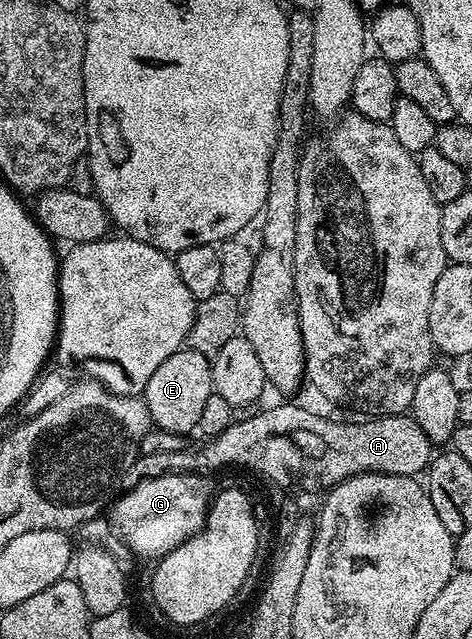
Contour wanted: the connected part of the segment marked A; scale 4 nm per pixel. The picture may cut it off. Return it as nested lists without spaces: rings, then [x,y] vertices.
[[[271,406],[260,409],[257,416],[249,420],[232,422],[225,432],[214,435],[200,450],[184,448],[177,452],[140,453],[119,474],[117,486],[126,492],[137,488],[145,480],[157,480],[166,474],[189,474],[192,472],[211,472],[222,466],[248,466],[267,478],[272,478],[279,486],[296,486],[299,490],[320,490],[326,492],[338,482],[351,478],[354,474],[400,474],[406,478],[419,476],[426,471],[433,457],[433,443],[421,430],[410,413],[384,414],[368,417],[368,422],[334,422],[331,418],[322,418],[303,406]]]

